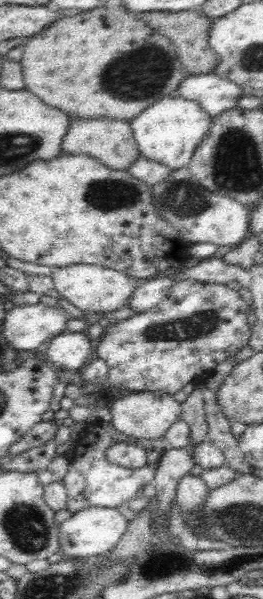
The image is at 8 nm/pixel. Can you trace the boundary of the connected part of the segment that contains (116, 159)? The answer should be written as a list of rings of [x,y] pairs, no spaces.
[[[77,118],[70,120],[69,131],[61,142],[63,153],[94,157],[113,170],[126,170],[139,156],[130,122],[109,118]]]

